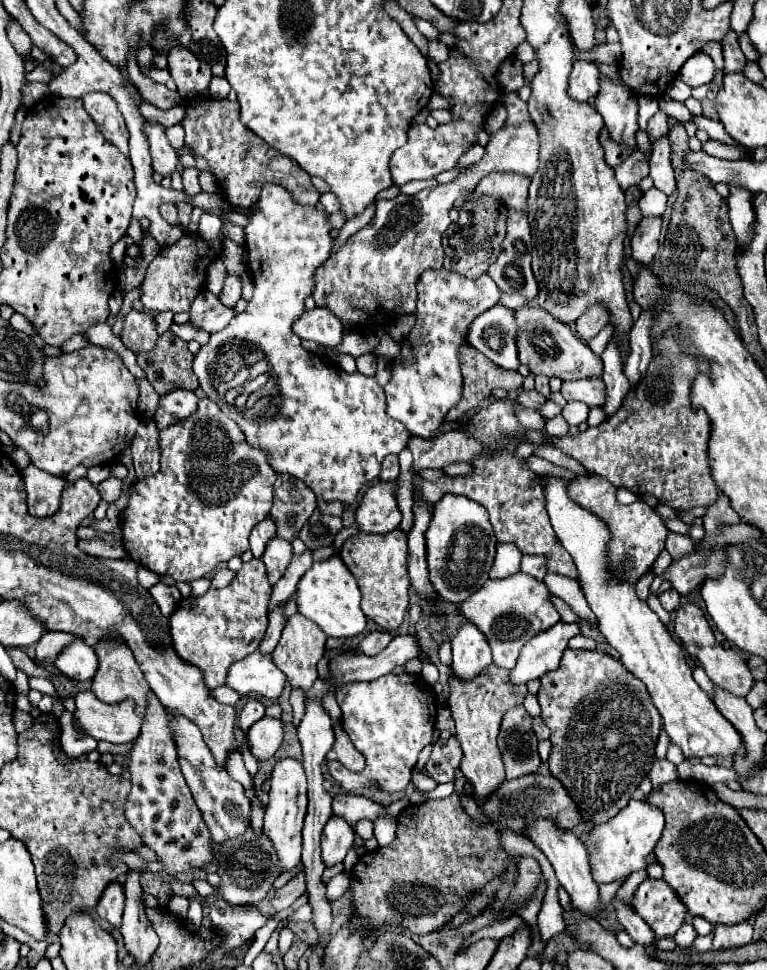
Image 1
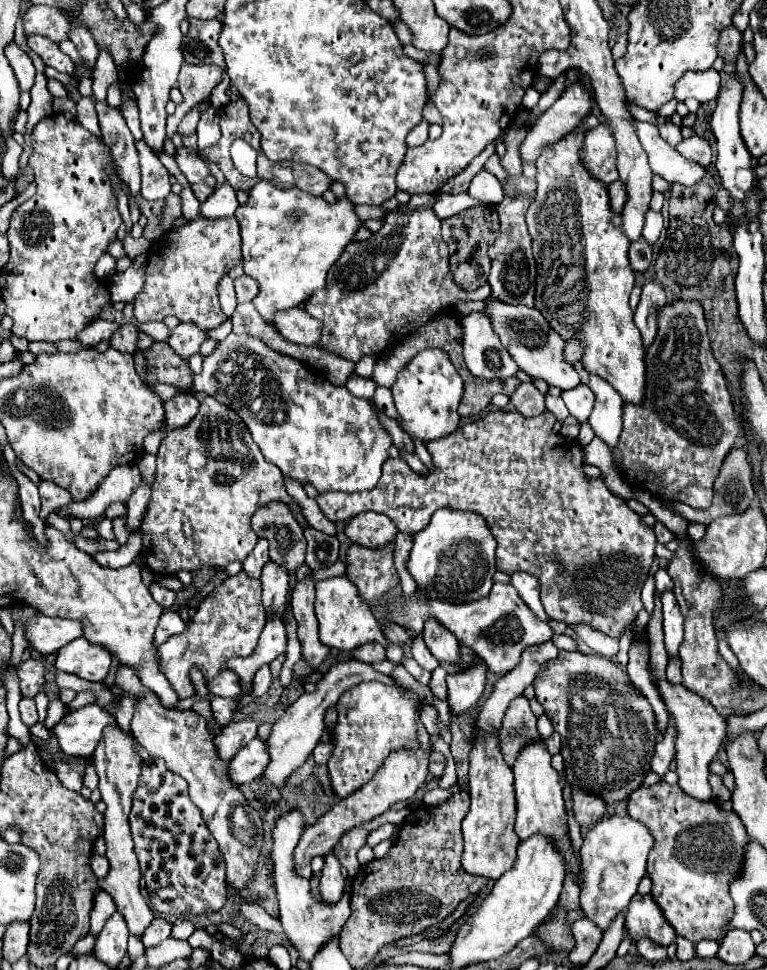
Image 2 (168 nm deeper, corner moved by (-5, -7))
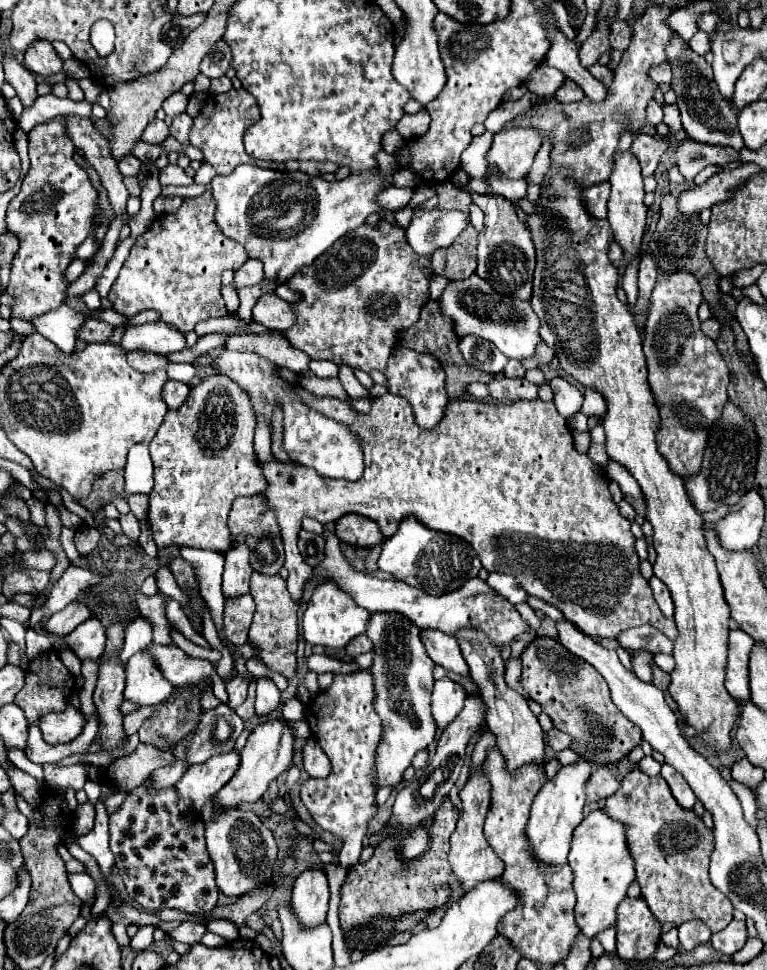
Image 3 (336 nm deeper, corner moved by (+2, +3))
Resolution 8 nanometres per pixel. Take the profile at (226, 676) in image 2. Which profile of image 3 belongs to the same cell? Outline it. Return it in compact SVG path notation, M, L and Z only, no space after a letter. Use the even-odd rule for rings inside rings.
M152 642L148 646L148 654L156 660L156 666L160 668L160 672L164 672L164 678L170 680L170 684L174 686L196 684L202 678L210 678L214 680L214 684L218 682L218 674L212 662L192 658L174 644L164 646L164 644Z

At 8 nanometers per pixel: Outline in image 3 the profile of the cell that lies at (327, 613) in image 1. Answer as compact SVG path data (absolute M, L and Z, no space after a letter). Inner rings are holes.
M324 582L320 586L314 588L314 594L304 610L304 618L302 618L302 632L308 644L320 644L324 648L332 648L332 650L340 650L344 648L352 638L356 638L358 634L366 632L366 624L368 624L370 612L360 608L346 592L342 592L336 584L332 582Z

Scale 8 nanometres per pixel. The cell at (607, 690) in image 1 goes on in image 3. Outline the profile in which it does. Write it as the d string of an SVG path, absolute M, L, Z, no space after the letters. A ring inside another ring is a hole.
M536 638L522 652L522 686L530 700L538 702L552 718L554 728L574 736L572 750L596 766L618 764L642 742L642 732L610 700L606 680L584 660L572 656L552 638Z

